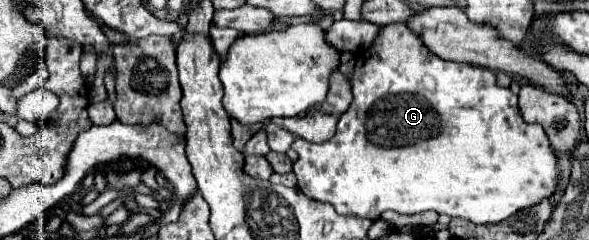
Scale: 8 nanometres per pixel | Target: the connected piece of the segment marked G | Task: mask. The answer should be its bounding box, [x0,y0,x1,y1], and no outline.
[292,23,556,223]

